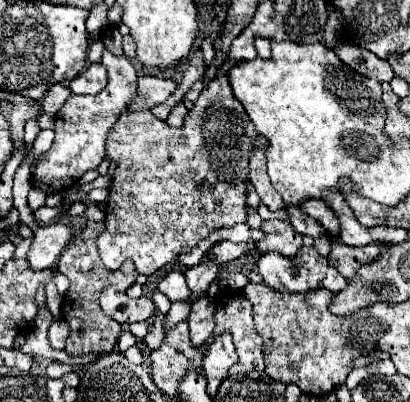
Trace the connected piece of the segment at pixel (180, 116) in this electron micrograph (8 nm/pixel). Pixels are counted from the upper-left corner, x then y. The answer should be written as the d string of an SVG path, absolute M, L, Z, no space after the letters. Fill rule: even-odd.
M178 103L174 109L172 109L172 113L168 115L168 119L166 119L166 123L170 125L170 127L180 127L182 123L184 123L184 115L188 113L188 109L184 107L184 103Z

